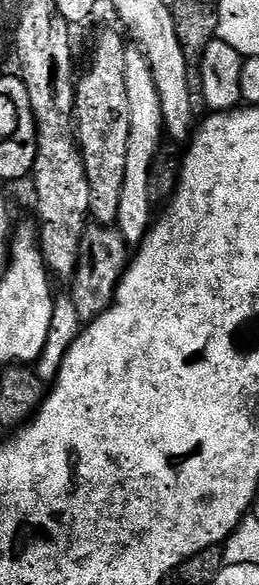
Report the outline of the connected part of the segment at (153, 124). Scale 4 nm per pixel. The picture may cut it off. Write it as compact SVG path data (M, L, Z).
M127 52L124 59L124 79L128 86L130 130L128 131L128 160L124 166L124 188L120 195L120 211L116 228L126 240L127 246L137 247L146 238L146 232L149 231L152 218L156 213L156 206L148 195L148 175L152 171L152 159L156 159L158 150L164 144L164 126L160 91L156 91L156 79L152 79L152 67L141 52Z

